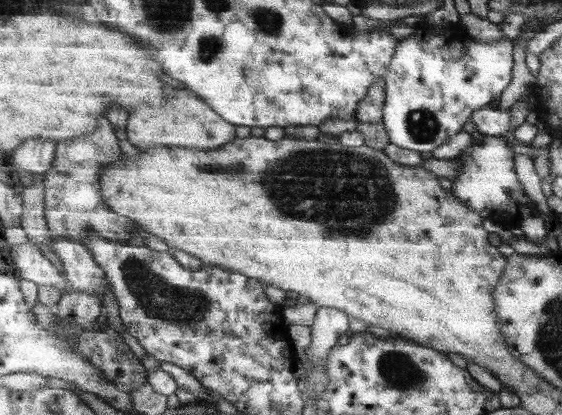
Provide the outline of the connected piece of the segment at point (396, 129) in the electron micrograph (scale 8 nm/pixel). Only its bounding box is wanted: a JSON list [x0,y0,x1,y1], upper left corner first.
[385,28,516,153]

